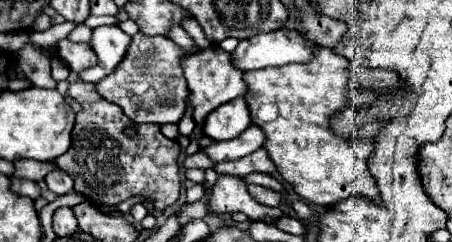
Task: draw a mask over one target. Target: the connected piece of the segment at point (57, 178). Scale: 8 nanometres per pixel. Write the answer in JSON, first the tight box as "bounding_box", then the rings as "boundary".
{"bounding_box":[45,169,73,195],"boundary":[[[61,169],[49,173],[49,175],[45,177],[45,183],[47,183],[47,187],[49,187],[55,195],[65,195],[65,193],[69,193],[69,191],[73,189],[73,179],[71,179],[65,171],[61,171]]]}

